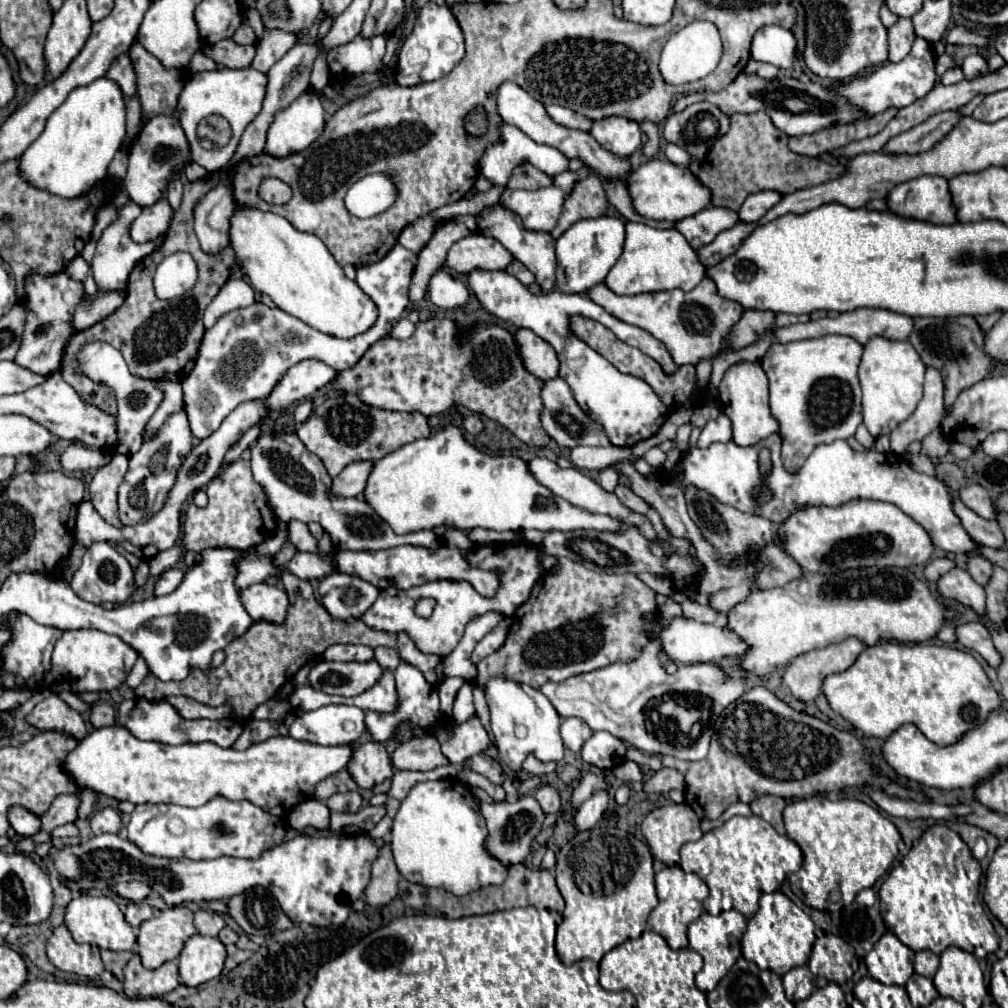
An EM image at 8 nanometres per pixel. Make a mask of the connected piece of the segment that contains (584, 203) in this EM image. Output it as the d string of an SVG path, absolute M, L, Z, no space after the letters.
M589 170L589 174L585 178L575 182L573 192L565 198L561 218L559 218L557 226L551 230L551 236L559 238L577 220L603 216L605 208L607 208L607 198L605 198L601 180L593 170Z

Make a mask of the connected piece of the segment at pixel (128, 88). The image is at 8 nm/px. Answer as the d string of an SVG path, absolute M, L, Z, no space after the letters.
M121 54L109 68L107 78L117 82L121 92L125 96L135 96L137 94L137 78L135 78L135 68L131 66L129 54Z

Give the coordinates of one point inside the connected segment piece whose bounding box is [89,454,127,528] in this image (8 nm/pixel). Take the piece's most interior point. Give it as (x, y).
(103, 487)

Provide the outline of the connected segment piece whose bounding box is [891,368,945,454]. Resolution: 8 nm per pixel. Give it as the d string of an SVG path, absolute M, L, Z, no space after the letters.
M927 368L923 398L917 404L911 418L901 422L895 432L891 432L891 452L903 454L909 442L923 440L931 430L939 428L939 422L945 414L943 406L943 378L937 370Z

